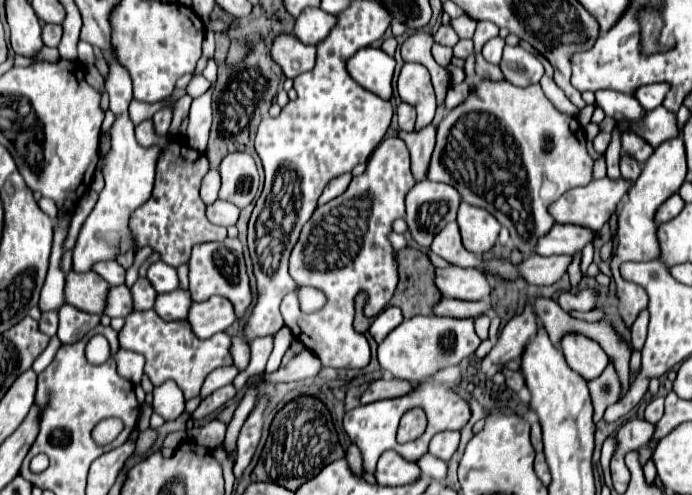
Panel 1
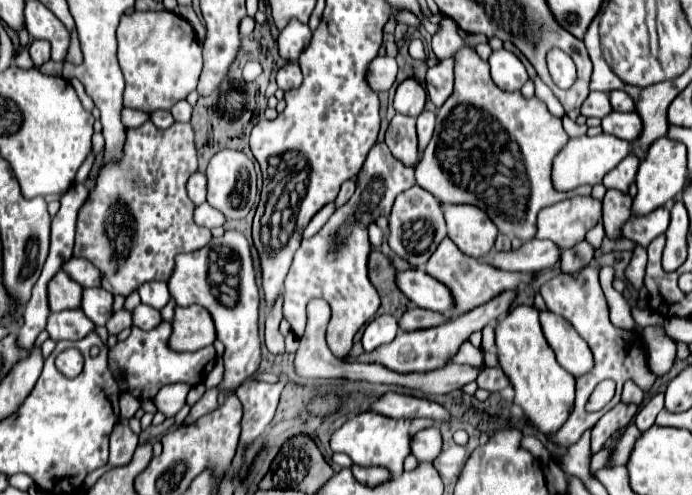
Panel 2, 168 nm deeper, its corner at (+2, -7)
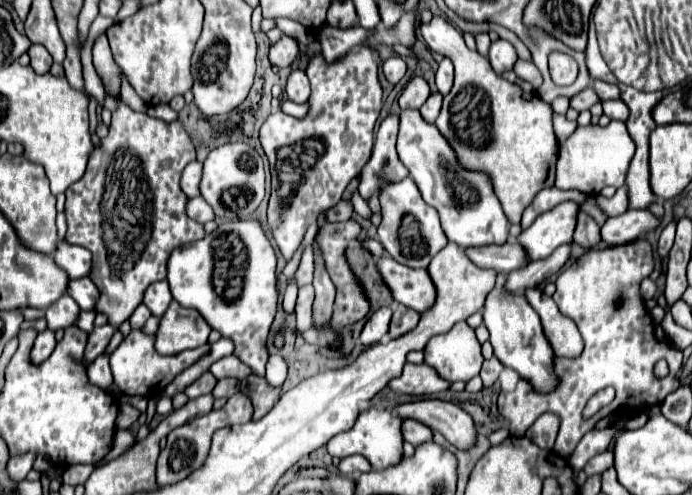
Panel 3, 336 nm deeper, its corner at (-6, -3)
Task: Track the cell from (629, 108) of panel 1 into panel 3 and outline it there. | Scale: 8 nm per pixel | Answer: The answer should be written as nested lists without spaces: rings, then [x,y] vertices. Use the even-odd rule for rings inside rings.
[[[587,87],[585,91],[581,91],[579,95],[575,95],[575,99],[571,101],[571,107],[577,109],[577,111],[585,111],[585,109],[591,109],[595,103],[599,103],[599,95],[595,93],[593,87]]]

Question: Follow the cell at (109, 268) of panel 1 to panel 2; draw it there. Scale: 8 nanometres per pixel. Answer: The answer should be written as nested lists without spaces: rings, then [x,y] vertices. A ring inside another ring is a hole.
[[[71,257],[69,261],[65,261],[65,267],[61,267],[73,281],[77,281],[81,287],[99,287],[101,281],[101,273],[97,271],[97,267],[93,267],[93,263],[89,263],[87,259],[79,259],[79,257]]]

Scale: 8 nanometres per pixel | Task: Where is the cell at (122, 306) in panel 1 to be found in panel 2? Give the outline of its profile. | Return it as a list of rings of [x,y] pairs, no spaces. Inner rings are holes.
[[[91,287],[91,289],[83,289],[81,295],[81,309],[85,311],[85,315],[95,323],[95,325],[105,325],[107,319],[111,317],[111,305],[113,305],[113,295]]]

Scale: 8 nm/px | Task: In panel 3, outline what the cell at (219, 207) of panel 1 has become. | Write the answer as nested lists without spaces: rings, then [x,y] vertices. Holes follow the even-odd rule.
[[[195,197],[195,199],[189,199],[189,217],[199,221],[199,223],[207,223],[207,221],[215,221],[215,213],[213,209],[209,207],[209,203],[205,203],[203,197]]]

